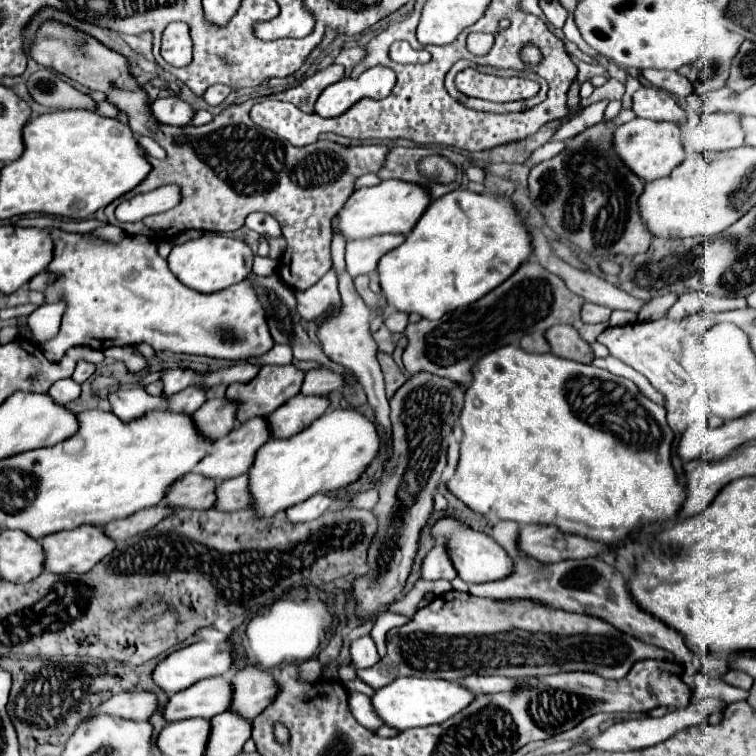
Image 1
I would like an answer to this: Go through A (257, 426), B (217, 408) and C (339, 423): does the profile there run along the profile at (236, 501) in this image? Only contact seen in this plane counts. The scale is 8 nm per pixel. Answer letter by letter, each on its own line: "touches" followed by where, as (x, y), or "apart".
A: touches (233, 477)
B: apart
C: touches (250, 491)

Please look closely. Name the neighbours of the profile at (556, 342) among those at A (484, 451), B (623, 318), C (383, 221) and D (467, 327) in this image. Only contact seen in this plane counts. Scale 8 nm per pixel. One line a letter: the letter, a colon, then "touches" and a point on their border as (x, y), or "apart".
A: touches (571, 359)
B: apart
C: apart
D: touches (571, 326)

